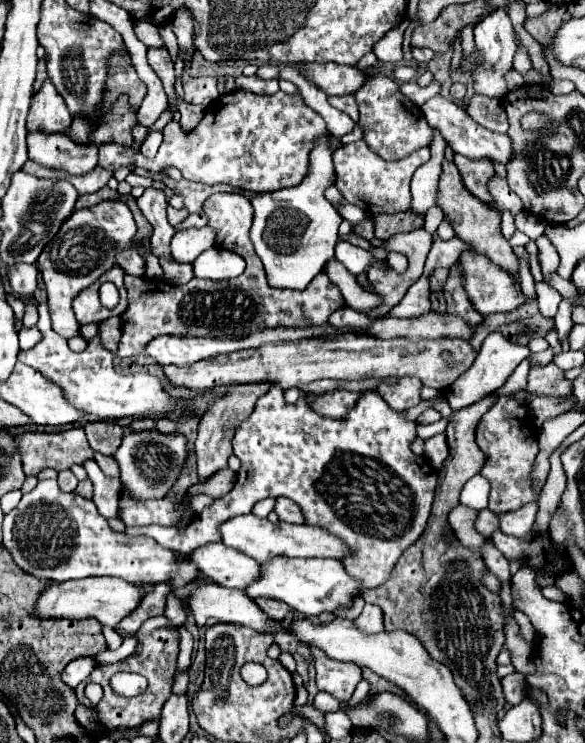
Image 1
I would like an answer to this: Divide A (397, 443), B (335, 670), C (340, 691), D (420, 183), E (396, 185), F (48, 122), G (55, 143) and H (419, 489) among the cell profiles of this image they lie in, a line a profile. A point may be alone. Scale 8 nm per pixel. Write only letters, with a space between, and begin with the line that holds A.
A H
B C
D
E
F
G

